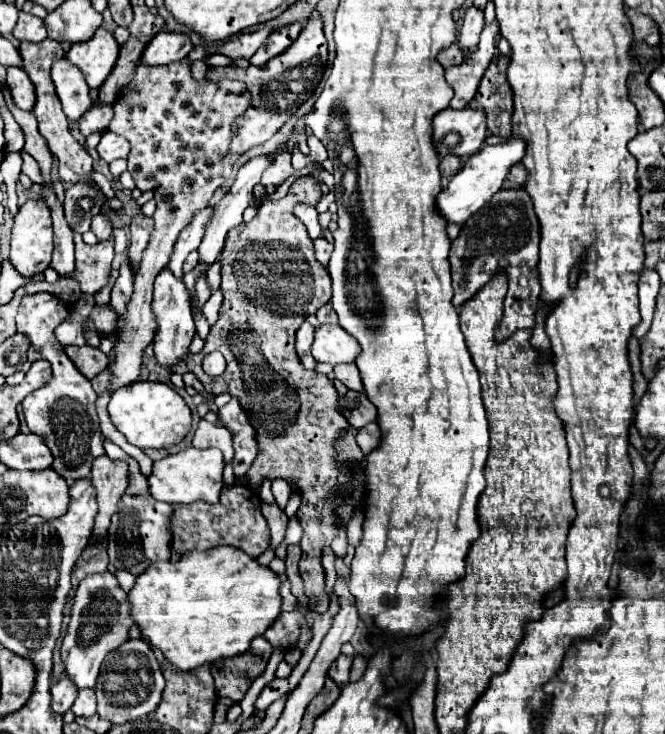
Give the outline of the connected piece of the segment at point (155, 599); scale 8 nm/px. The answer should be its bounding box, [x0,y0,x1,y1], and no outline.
[128,546,282,670]

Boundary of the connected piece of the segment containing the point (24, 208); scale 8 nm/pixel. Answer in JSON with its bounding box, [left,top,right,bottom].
[10,200,54,276]

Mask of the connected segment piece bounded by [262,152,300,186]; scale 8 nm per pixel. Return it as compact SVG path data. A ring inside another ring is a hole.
M282 152L282 154L274 160L274 164L264 172L262 184L264 184L264 186L270 186L270 184L280 186L280 184L284 184L284 182L292 182L294 178L298 178L298 174L300 174L300 172L294 170L292 164L290 164L290 152Z

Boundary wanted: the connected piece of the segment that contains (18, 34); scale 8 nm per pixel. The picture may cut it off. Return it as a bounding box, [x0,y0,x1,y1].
[14,12,48,42]

